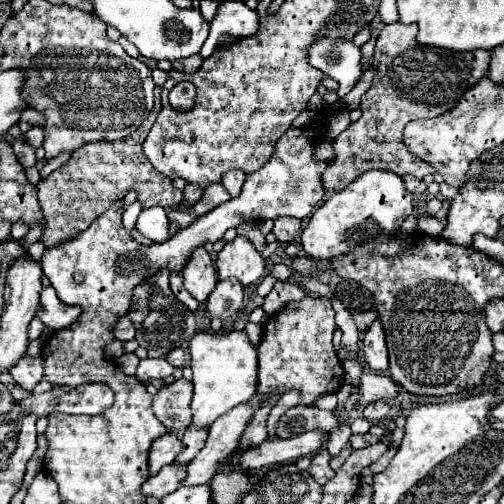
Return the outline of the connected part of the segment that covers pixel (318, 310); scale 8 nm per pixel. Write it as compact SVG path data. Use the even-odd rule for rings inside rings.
M305 296L299 302L287 304L283 310L273 314L263 330L263 340L259 344L259 386L257 396L267 396L263 408L259 408L241 438L241 448L261 444L267 440L267 414L291 388L301 390L301 400L305 404L315 404L315 400L327 392L339 390L343 382L343 366L333 350L335 332L335 310L329 298Z

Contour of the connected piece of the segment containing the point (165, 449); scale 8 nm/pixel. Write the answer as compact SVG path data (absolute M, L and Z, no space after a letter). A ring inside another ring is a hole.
M167 432L163 436L159 436L153 444L151 444L151 454L149 454L149 472L151 476L159 472L159 468L171 464L177 454L181 452L181 440L177 434Z

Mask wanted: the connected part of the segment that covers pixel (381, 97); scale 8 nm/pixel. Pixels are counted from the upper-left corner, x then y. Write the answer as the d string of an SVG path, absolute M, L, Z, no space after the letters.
M401 22L387 24L381 30L373 54L375 78L367 94L361 98L363 116L333 142L337 158L329 162L329 168L323 174L323 184L327 190L347 188L347 184L357 180L357 176L373 170L375 166L397 172L399 176L409 172L417 178L435 174L433 166L419 160L407 150L407 146L403 146L403 128L413 120L435 118L451 110L465 90L487 74L491 52L455 52L443 48L425 50L415 40L415 32L417 24Z

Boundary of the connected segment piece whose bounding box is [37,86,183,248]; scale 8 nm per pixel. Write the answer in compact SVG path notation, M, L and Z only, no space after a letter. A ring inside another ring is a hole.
M156 86L154 89L155 105L145 124L137 128L137 132L129 134L125 140L115 140L115 142L89 142L77 148L67 164L51 172L47 178L43 178L37 186L39 190L39 204L41 210L47 218L47 226L43 232L43 242L45 246L57 246L59 242L65 242L73 238L75 234L83 232L89 228L89 224L103 214L117 198L125 194L117 186L117 182L137 182L137 192L139 200L143 202L145 208L149 206L161 206L161 208L175 208L181 202L183 192L177 190L171 184L171 178L163 176L157 172L151 162L143 156L143 140L149 134L155 118L161 110L161 93L163 87Z

